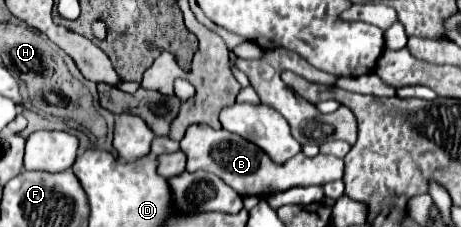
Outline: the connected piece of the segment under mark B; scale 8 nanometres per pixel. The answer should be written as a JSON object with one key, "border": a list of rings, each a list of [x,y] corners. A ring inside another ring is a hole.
{"border":[[[189,125],[185,137],[181,139],[181,151],[187,155],[187,171],[211,171],[221,177],[227,185],[231,185],[241,197],[259,195],[269,197],[273,193],[287,191],[291,187],[307,187],[307,185],[323,185],[329,181],[337,181],[343,177],[343,159],[333,155],[317,155],[305,157],[297,153],[293,159],[285,163],[275,163],[263,153],[257,145],[245,141],[243,137],[229,133],[225,129],[211,129],[209,125]]]}

